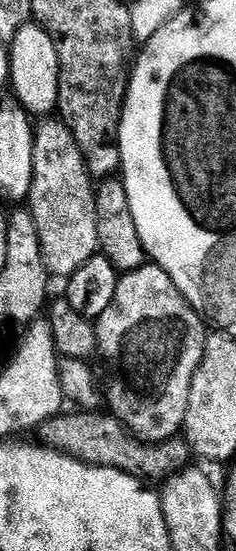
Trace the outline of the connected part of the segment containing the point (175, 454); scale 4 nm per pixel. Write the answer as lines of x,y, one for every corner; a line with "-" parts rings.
64,412
54,418
50,418
44,425
38,429
38,436
47,447
60,450
62,453
72,456
76,460
86,462
89,466
107,466
116,468
125,474
131,474
133,478
141,478
150,484
162,484
166,479
178,473
179,470
185,470
191,465
192,451
186,443
185,437
175,436
164,440
163,442
144,442
141,438
131,432
130,429
122,423
119,418
115,418
109,412
74,412
69,414

